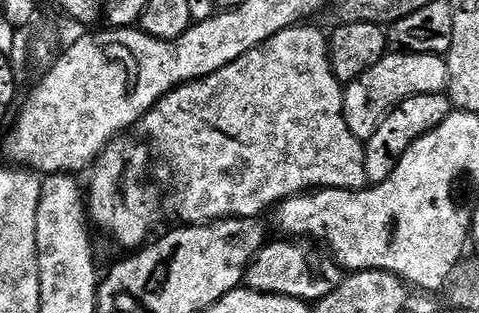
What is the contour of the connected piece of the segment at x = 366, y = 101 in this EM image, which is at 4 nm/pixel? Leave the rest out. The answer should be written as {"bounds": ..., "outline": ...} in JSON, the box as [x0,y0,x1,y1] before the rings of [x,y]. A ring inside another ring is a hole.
{"bounds":[344,53,448,141],"outline":[[[389,53],[378,65],[351,80],[344,91],[344,115],[350,129],[362,141],[374,137],[378,125],[401,103],[422,93],[444,93],[448,90],[448,60],[442,55]]]}

